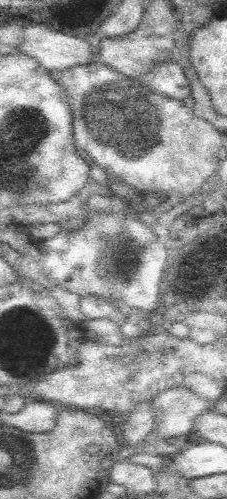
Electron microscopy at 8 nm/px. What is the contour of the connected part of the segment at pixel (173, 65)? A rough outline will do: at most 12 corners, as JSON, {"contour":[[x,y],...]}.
{"contour":[[172,60],[138,76],[152,92],[182,100],[192,94],[184,66]]}

